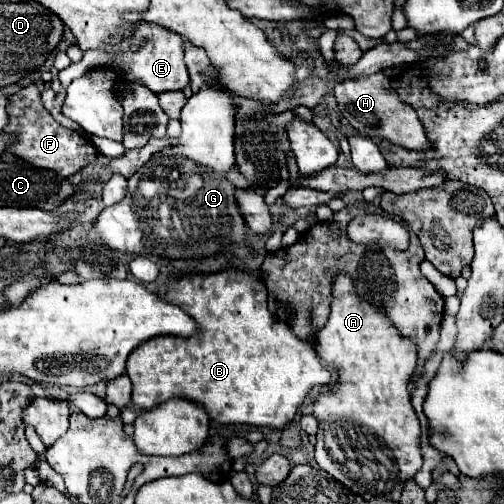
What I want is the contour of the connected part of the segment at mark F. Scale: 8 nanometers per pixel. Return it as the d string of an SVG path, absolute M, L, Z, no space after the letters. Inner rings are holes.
M29 84L29 86L21 88L17 94L9 96L7 114L9 114L9 124L5 126L5 132L13 130L17 134L17 140L9 146L9 152L23 158L31 166L53 170L53 172L61 174L63 178L69 178L71 174L79 172L87 164L95 162L99 156L97 148L85 136L81 136L79 132L69 130L69 128L61 126L57 120L53 120L53 116L43 108L41 92L35 84Z

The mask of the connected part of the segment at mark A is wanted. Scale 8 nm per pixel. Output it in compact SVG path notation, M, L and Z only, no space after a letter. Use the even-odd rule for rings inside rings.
M337 276L333 280L331 314L323 330L319 330L317 334L315 350L339 374L337 390L327 390L319 394L313 408L313 416L319 418L319 432L315 444L317 464L335 480L345 484L349 490L361 494L363 500L371 500L373 496L385 496L391 502L399 502L405 482L411 480L423 464L419 446L421 426L413 412L411 396L407 392L407 384L417 362L415 344L407 338L401 338L399 332L393 328L391 320L383 312L379 312L377 306L365 300L361 302L349 276Z

